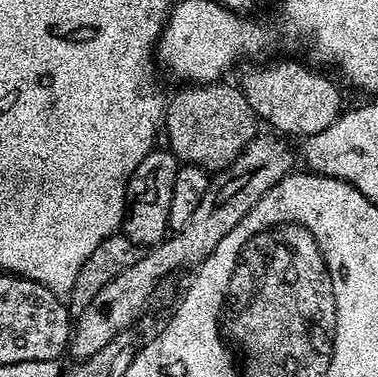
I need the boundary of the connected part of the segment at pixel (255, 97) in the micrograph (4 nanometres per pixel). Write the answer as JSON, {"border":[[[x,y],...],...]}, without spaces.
{"border":[[[273,62],[270,66],[253,64],[241,74],[239,89],[247,104],[257,113],[262,123],[270,122],[274,131],[282,135],[308,136],[325,130],[342,113],[340,98],[331,94],[333,86],[321,74],[300,66],[297,62]]]}

